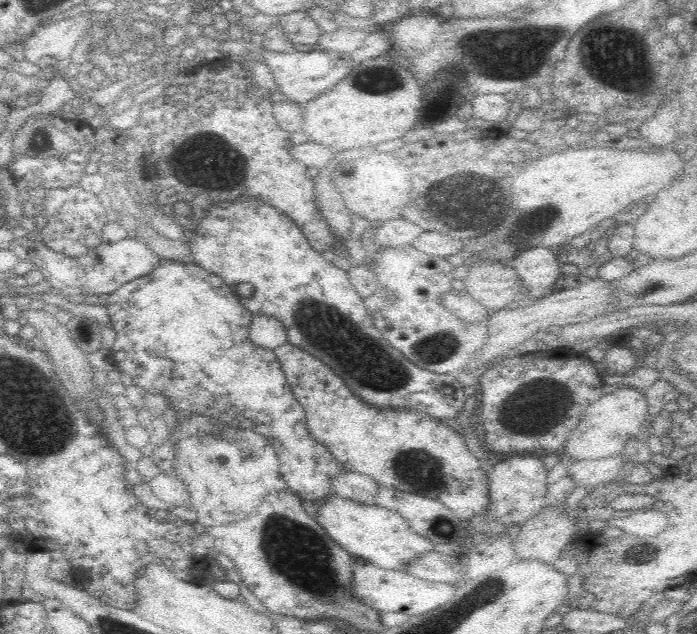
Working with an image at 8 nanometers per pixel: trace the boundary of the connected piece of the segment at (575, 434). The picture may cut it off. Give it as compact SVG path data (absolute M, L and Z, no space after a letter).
M630 386L609 387L606 394L600 400L596 400L596 402L588 406L584 416L578 420L576 428L565 440L566 454L561 454L561 456L574 456L578 460L584 460L584 458L580 458L584 454L586 456L596 456L596 458L616 458L616 456L624 455L623 450L626 448L626 443L632 437L637 436L642 424L648 418L648 401L646 400L644 392L640 392L636 388L631 388Z

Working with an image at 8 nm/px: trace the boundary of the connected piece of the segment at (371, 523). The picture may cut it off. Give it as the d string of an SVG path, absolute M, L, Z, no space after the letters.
M332 494L311 509L328 536L354 559L362 559L384 570L406 571L421 556L437 549L430 539L416 534L400 514L374 503L366 504Z

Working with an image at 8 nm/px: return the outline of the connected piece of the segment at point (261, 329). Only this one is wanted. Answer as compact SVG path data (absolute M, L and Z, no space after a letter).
M254 315L249 327L249 340L258 347L274 351L289 342L290 331L280 320L266 315Z

